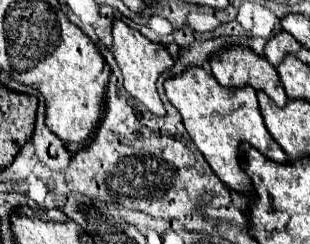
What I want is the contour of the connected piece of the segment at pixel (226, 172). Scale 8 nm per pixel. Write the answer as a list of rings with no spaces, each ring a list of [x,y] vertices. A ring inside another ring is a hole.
[[[193,66],[187,72],[169,78],[165,82],[165,92],[167,92],[171,104],[183,116],[187,134],[191,136],[195,146],[205,156],[211,170],[217,174],[217,178],[229,190],[245,194],[247,198],[255,196],[255,192],[251,188],[251,178],[245,174],[245,170],[239,164],[239,146],[243,142],[249,142],[253,148],[257,148],[269,160],[289,162],[287,154],[269,136],[269,132],[263,124],[259,106],[257,106],[257,94],[251,86],[243,86],[243,88],[219,86],[219,82],[209,72]]]

